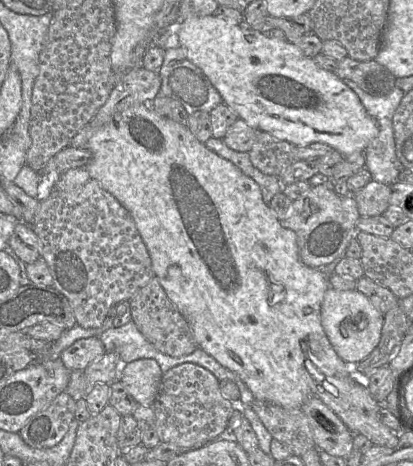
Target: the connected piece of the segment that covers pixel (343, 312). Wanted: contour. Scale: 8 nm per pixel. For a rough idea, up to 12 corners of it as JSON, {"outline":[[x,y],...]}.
{"outline":[[329,287],[321,323],[338,356],[360,363],[384,314],[356,289]]}

